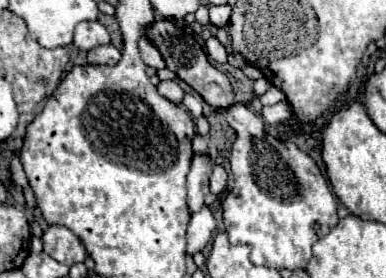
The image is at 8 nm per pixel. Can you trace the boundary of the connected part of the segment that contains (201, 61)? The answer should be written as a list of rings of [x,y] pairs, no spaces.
[[[157,19],[155,23],[151,23],[147,29],[145,29],[145,35],[149,37],[149,41],[159,49],[159,53],[163,55],[165,63],[167,63],[167,69],[175,71],[179,79],[183,79],[191,89],[195,89],[213,109],[225,109],[227,105],[235,103],[233,99],[233,89],[231,89],[231,83],[227,79],[227,75],[223,75],[219,69],[215,69],[205,51],[201,49],[201,45],[193,39],[193,37],[187,37],[185,35],[185,29],[177,27],[175,23],[171,23],[169,19]]]

